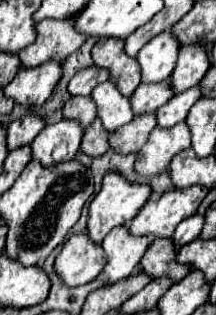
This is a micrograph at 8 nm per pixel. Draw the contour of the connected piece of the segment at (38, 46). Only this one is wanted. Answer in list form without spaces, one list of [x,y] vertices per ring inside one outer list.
[[[48,18],[38,22],[36,30],[38,38],[30,46],[18,52],[22,66],[26,68],[34,68],[48,60],[62,62],[66,56],[76,52],[86,40],[86,34],[80,34],[74,28],[74,18],[64,18],[64,20]]]

